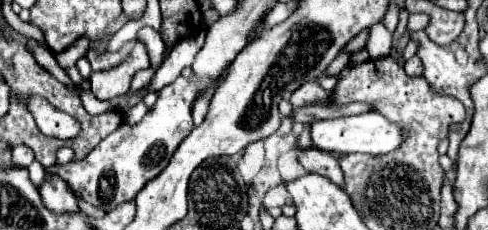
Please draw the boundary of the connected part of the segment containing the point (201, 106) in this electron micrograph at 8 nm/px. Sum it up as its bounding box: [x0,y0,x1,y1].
[192,89,214,127]

